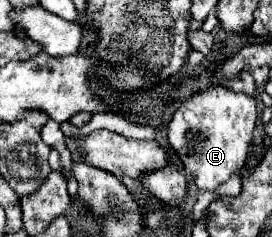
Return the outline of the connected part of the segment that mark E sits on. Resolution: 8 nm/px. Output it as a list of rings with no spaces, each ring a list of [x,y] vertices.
[[[210,86],[178,106],[168,122],[168,142],[194,176],[196,186],[214,192],[232,174],[244,170],[256,118],[256,98],[244,92],[232,92],[224,86]]]

